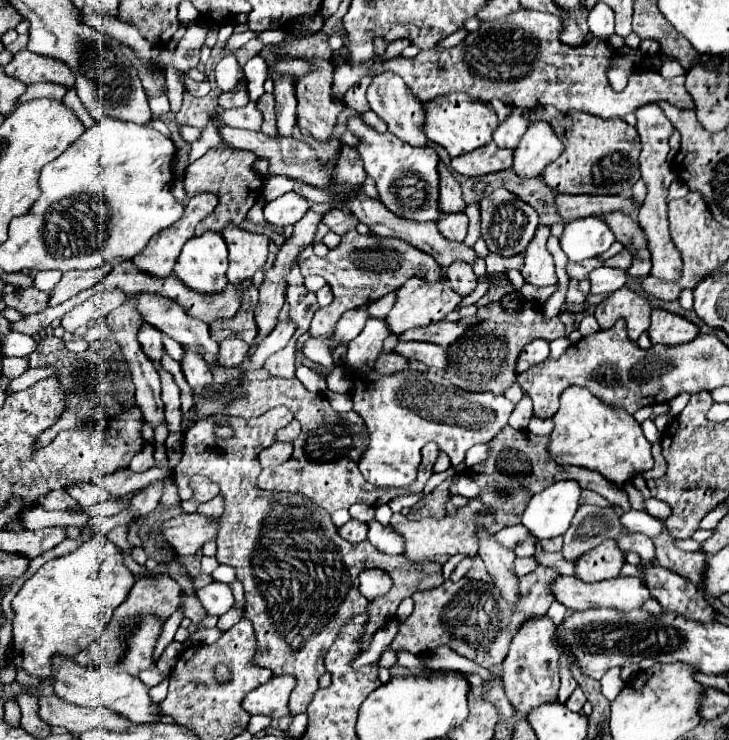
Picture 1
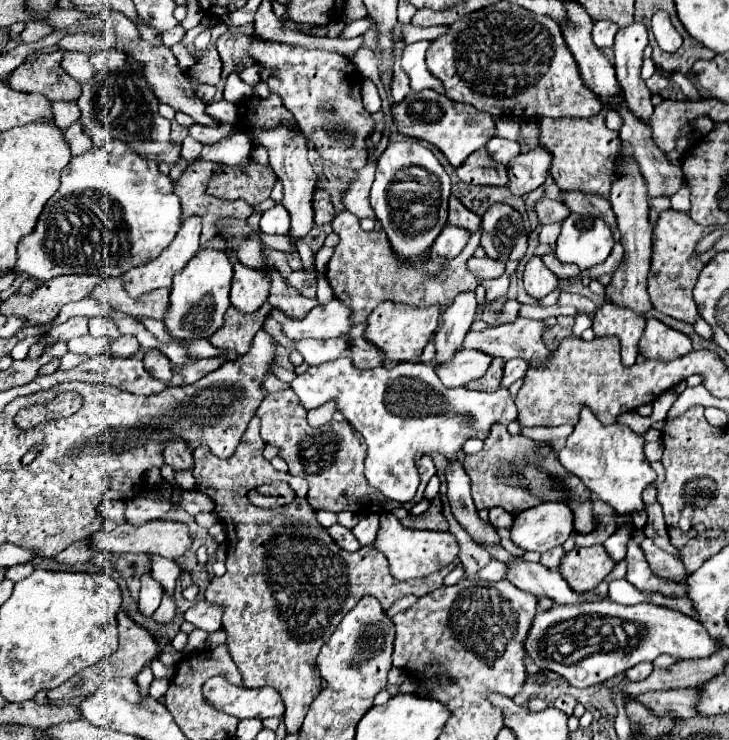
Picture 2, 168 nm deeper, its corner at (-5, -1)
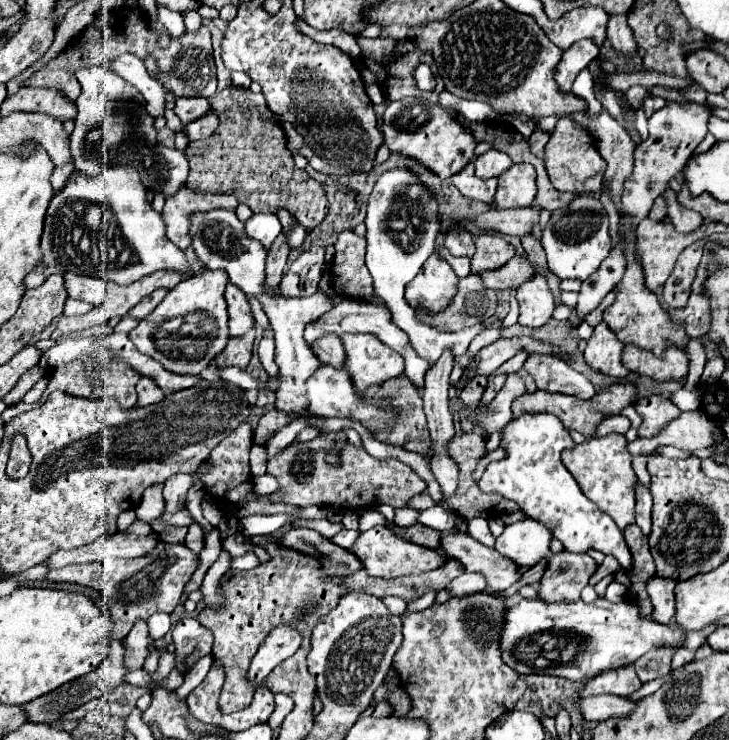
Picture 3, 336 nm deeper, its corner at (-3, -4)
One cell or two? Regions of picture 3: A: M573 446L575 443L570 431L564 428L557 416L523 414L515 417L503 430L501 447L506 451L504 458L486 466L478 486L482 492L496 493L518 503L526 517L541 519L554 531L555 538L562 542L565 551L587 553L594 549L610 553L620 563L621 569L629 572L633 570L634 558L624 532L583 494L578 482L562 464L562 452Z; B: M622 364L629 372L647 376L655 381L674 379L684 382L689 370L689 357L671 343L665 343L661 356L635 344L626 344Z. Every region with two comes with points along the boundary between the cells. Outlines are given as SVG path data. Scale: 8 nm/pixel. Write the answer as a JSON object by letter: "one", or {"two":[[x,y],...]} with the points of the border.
{"A":"one","B":"one"}

